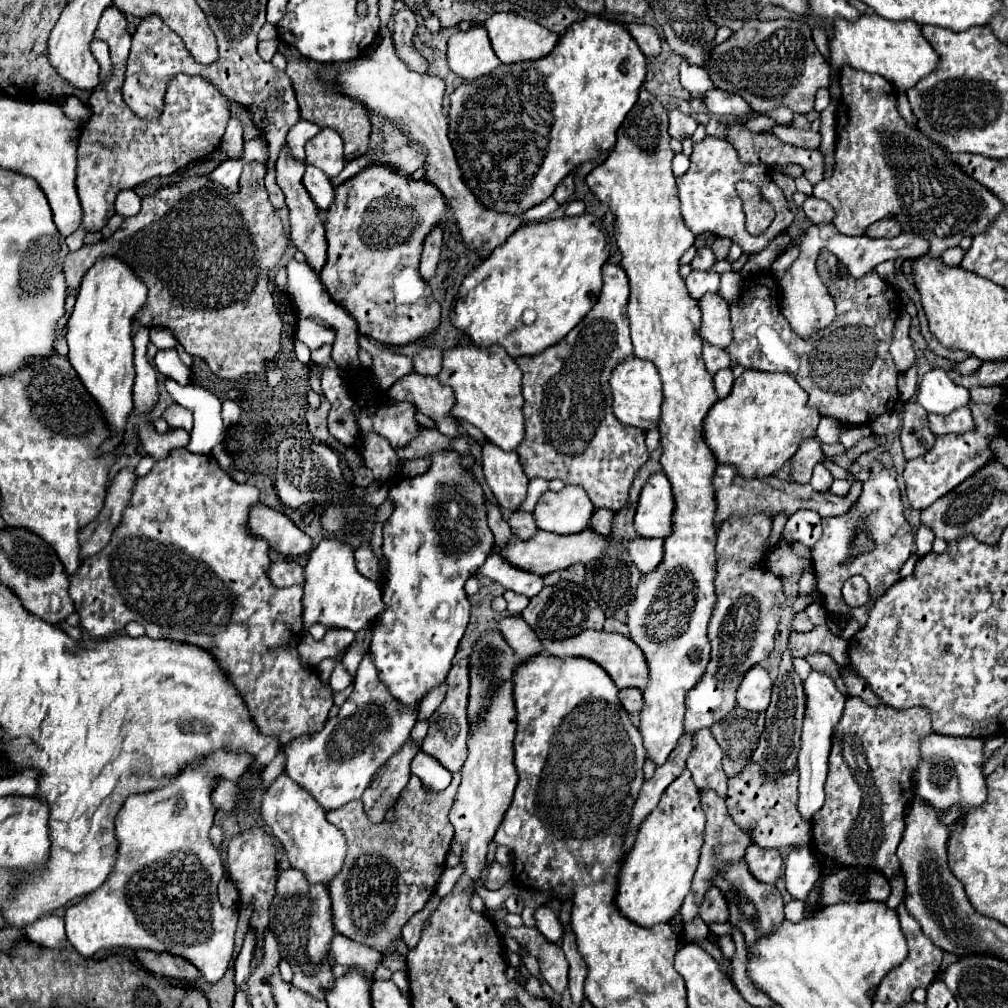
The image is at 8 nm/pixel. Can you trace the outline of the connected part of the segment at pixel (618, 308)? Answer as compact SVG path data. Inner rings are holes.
M604 264L602 268L604 286L598 302L586 314L586 318L568 332L558 344L546 348L536 356L520 356L516 364L522 370L522 396L524 396L524 420L526 436L516 448L520 454L522 470L528 478L560 478L566 484L582 486L596 508L608 508L618 512L628 500L628 488L638 468L648 460L646 432L636 426L622 424L612 412L612 394L608 378L618 362L632 354L630 328L626 316L628 304L628 278L620 264Z

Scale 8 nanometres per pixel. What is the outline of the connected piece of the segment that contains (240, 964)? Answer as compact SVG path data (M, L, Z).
M248 932L246 940L244 940L244 946L242 946L242 950L236 958L236 964L234 964L236 986L240 986L252 974L252 958L254 958L254 940L252 940L252 932Z

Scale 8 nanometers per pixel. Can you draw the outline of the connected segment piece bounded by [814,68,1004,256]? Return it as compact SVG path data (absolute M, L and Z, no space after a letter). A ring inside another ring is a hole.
M844 68L840 74L842 104L838 106L836 128L836 170L828 180L814 186L814 196L826 200L836 216L832 224L849 236L863 236L866 228L892 214L906 232L918 232L930 242L930 254L940 256L946 248L958 246L960 238L976 236L1004 210L998 196L992 196L984 186L972 182L958 166L948 158L950 154L942 146L928 140L918 128L908 126L896 110L896 92L892 84L876 74Z

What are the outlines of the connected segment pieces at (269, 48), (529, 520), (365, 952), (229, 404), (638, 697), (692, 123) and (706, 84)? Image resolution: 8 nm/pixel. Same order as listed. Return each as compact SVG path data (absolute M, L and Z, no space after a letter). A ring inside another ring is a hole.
M266 40L266 42L260 42L258 44L258 54L262 56L264 62L270 62L272 56L278 52L278 40Z
M512 512L508 524L510 524L512 532L516 536L520 536L522 540L528 540L528 538L532 538L532 534L538 532L538 528L534 524L534 516L526 514L526 512Z
M336 934L330 944L330 954L336 958L338 964L346 964L350 968L362 968L362 970L376 970L376 966L382 960L382 954L364 946L356 944L354 940L348 940L342 934Z
M234 400L224 402L224 424L232 426L240 420L240 406Z
M636 688L620 690L618 698L620 698L622 706L626 708L626 712L640 712L640 708L642 708L642 690L636 690Z
M680 110L670 112L670 136L672 138L676 138L676 140L690 138L696 128L698 128L698 122L692 116L682 114Z
M688 62L680 64L680 84L694 98L702 98L702 94L712 88L712 80L710 80L706 68L702 68L702 66L690 66Z

